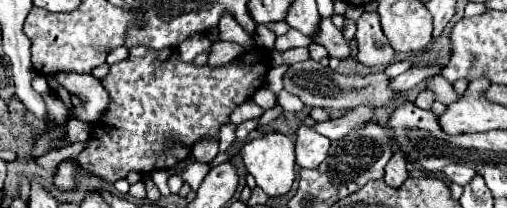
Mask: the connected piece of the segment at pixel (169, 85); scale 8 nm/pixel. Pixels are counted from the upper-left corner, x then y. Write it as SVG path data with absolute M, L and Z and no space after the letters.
M136 45L130 49L128 59L116 63L110 67L108 75L102 79L102 87L110 95L110 103L104 109L104 113L90 125L90 135L86 139L86 147L76 155L60 163L54 185L60 191L74 191L74 169L82 167L90 175L100 177L106 183L116 183L118 179L124 179L130 171L136 173L152 173L158 169L174 167L180 163L180 159L190 157L192 147L202 139L214 139L218 141L218 129L226 125L230 119L230 113L240 103L252 99L256 89L264 87L266 73L272 67L272 51L270 49L252 49L244 51L236 59L232 59L226 65L210 67L202 65L196 67L194 63L184 63L178 59L178 49L146 49L144 45Z

